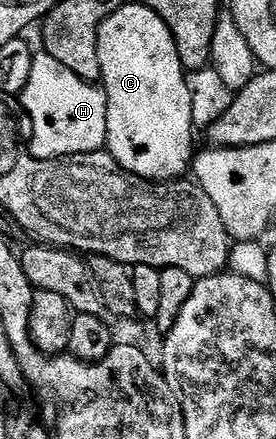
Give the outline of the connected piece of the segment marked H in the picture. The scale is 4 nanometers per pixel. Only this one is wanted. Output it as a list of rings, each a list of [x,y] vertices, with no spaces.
[[[44,53],[33,56],[31,77],[24,91],[19,96],[19,103],[25,106],[29,119],[33,122],[33,140],[27,143],[27,150],[36,159],[64,160],[66,155],[86,155],[92,151],[100,151],[106,146],[107,137],[107,97],[97,83],[89,83],[83,77],[71,73],[67,65],[59,65],[55,57]]]

